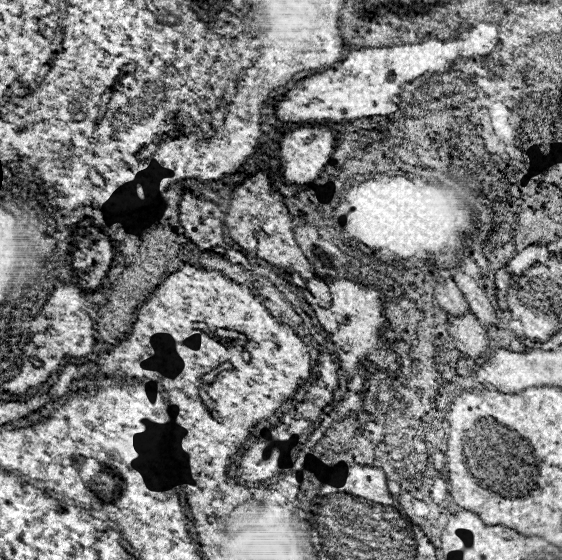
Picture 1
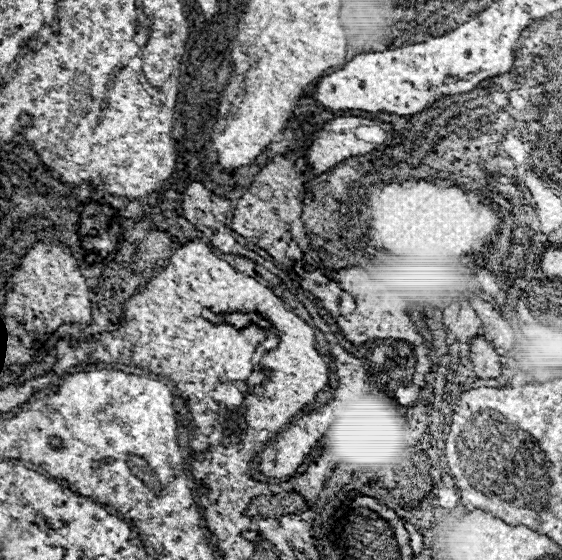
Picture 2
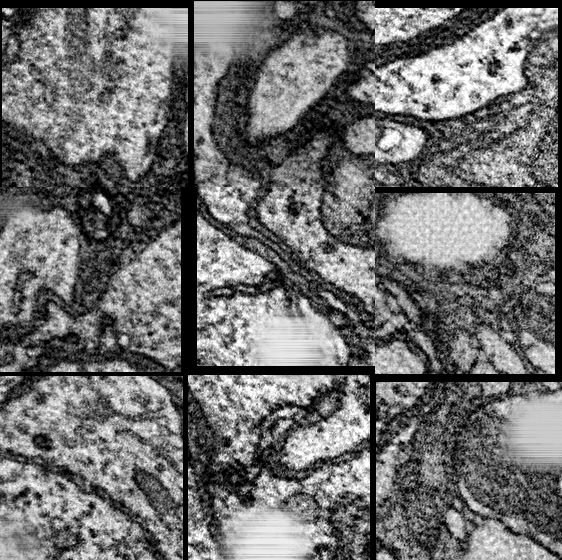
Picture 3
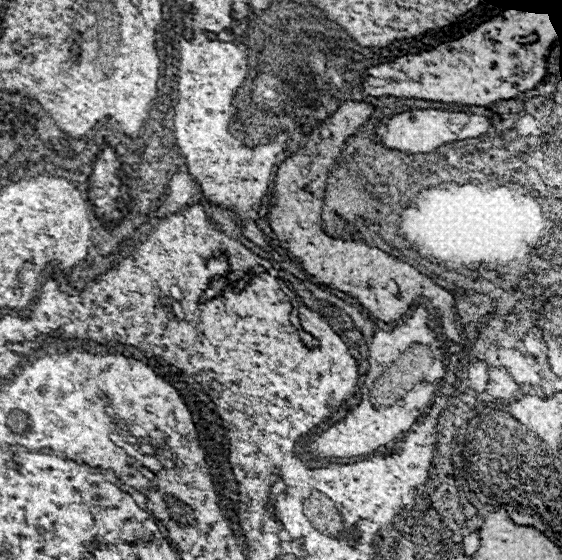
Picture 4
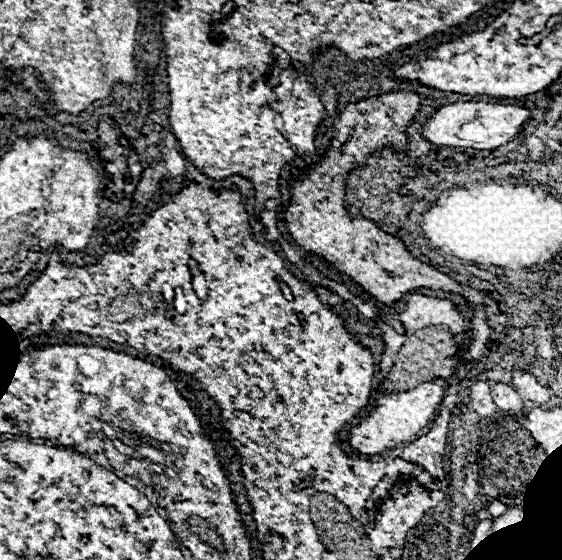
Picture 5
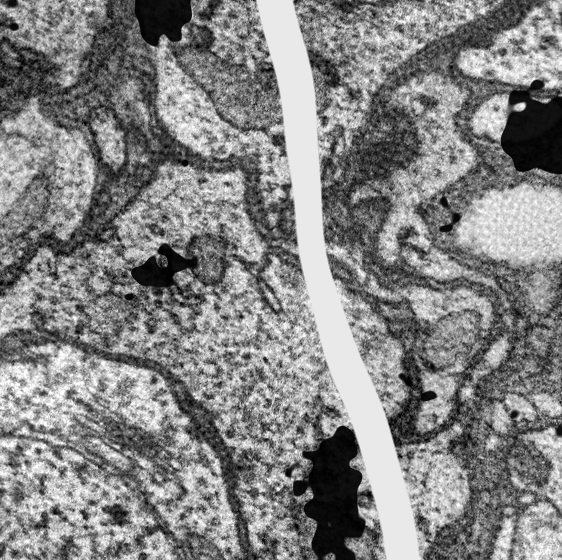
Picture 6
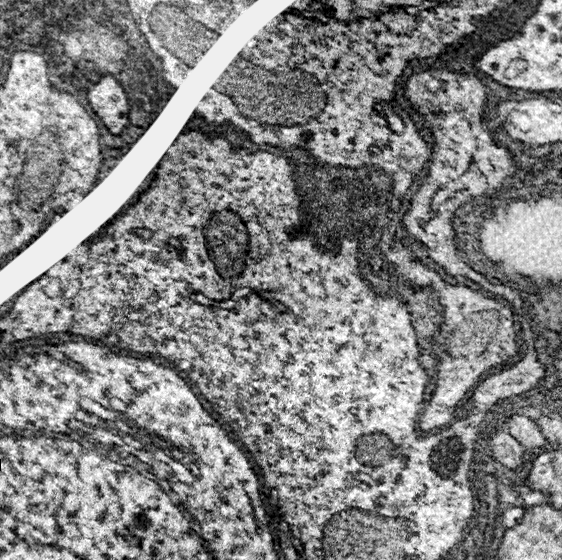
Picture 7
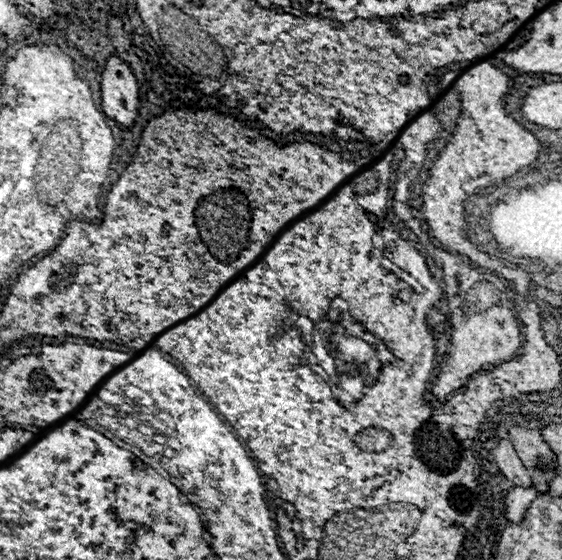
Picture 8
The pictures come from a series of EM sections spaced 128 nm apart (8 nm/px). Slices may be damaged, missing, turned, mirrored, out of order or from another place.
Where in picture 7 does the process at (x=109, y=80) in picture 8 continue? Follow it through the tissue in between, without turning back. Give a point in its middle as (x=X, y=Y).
(x=106, y=96)

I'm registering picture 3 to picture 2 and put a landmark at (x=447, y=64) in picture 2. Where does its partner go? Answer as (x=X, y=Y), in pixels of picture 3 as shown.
(x=443, y=72)

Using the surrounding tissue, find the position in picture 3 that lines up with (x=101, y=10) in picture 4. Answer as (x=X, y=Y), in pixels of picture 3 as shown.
(x=103, y=17)

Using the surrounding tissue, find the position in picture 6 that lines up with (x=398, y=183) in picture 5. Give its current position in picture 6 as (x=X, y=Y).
(x=405, y=181)

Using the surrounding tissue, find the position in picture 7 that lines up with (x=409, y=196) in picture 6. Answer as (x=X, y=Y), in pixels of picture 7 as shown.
(x=408, y=204)

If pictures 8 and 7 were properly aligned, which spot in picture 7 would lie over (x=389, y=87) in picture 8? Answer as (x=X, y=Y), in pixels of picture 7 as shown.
(x=387, y=84)

